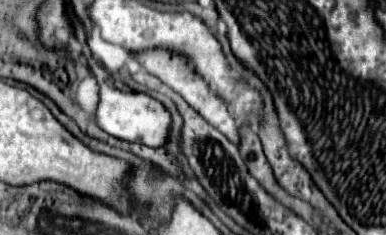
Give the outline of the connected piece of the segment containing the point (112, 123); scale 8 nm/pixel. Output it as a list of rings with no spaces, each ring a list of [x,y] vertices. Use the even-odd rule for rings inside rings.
[[[95,66],[95,78],[99,84],[99,104],[97,104],[97,126],[101,130],[105,130],[107,134],[127,140],[127,142],[139,142],[151,148],[159,148],[167,142],[167,130],[169,130],[169,122],[171,116],[169,112],[161,106],[161,102],[157,102],[155,98],[147,96],[147,94],[139,94],[133,92],[129,86],[125,86],[123,82],[115,82],[115,78],[111,78],[101,66]]]

